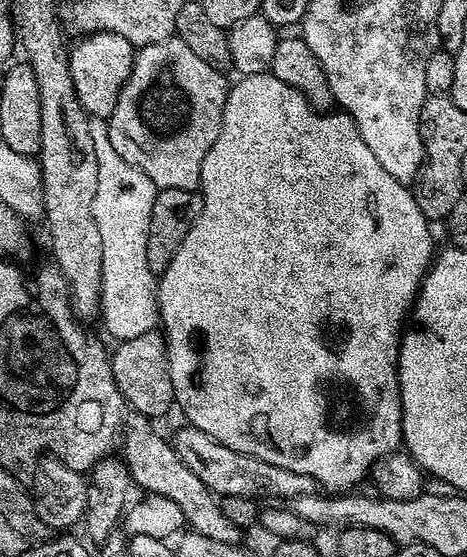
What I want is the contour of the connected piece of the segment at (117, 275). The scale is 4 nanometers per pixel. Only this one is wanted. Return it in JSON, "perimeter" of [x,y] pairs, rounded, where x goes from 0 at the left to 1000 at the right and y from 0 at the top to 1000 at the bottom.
{"perimeter":[[[191,212],[191,228],[193,244],[199,246],[201,276],[210,289],[210,339],[199,361],[199,390],[201,397],[208,399],[212,424],[218,429],[216,533],[210,573],[212,578],[223,578],[223,587],[242,601],[242,610],[263,612],[268,609],[285,609],[287,605],[304,605],[304,598],[336,592],[343,578],[343,551],[334,544],[338,501],[313,469],[313,425],[321,425],[321,382],[330,375],[330,361],[334,359],[334,346],[338,339],[330,334],[330,330],[325,330],[321,318],[313,318],[313,311],[298,307],[283,293],[270,291],[253,275],[253,268],[244,268],[244,260],[236,260],[236,239],[231,237],[229,212]]]}

